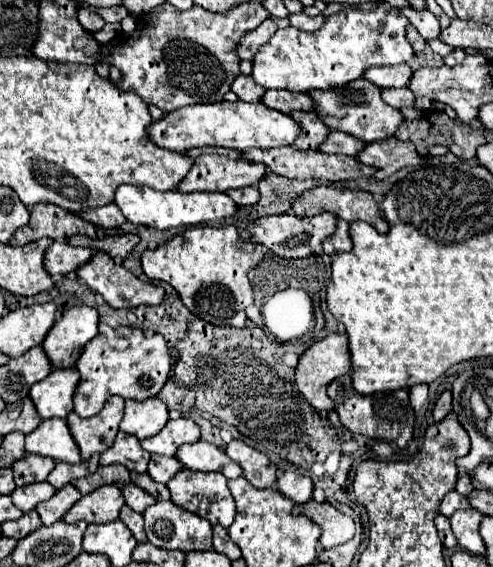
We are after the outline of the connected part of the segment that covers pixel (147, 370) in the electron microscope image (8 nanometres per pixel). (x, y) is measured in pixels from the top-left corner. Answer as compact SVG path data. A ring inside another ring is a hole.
M122 328L112 340L102 334L92 338L84 346L84 352L76 362L76 370L80 372L80 382L74 394L74 412L80 418L88 418L96 416L104 402L114 394L126 400L154 398L168 380L170 354L166 340L160 334L146 336L138 328Z

